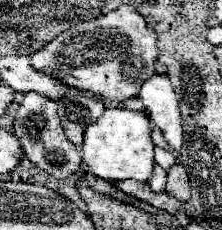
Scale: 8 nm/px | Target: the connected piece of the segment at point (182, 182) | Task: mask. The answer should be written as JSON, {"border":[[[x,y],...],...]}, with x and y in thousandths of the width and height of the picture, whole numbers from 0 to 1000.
{"border":[[[779,717],[761,743],[752,743],[752,813],[743,830],[779,857],[797,857],[815,883],[851,874],[860,857],[860,822],[851,822],[851,770],[842,770],[842,743],[824,717]]]}

